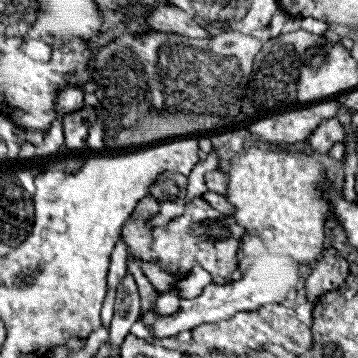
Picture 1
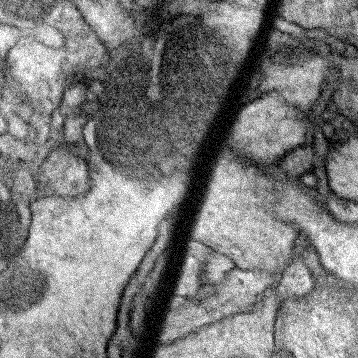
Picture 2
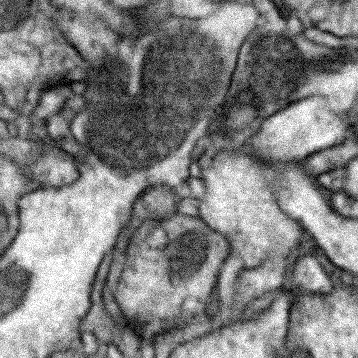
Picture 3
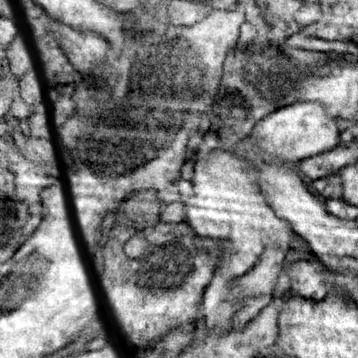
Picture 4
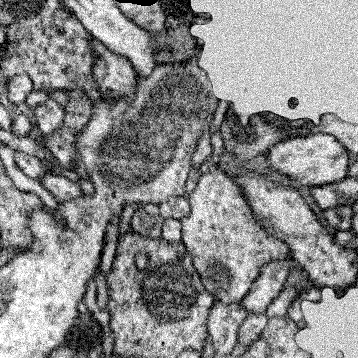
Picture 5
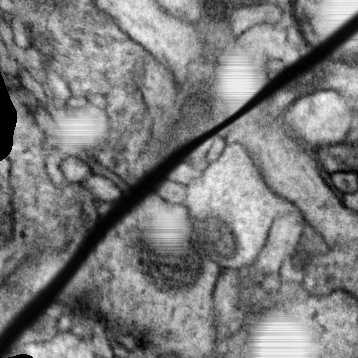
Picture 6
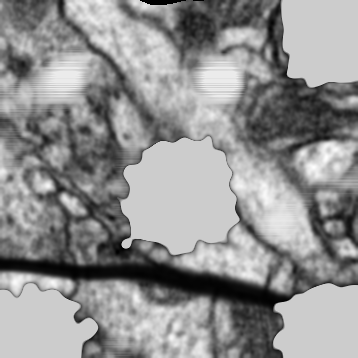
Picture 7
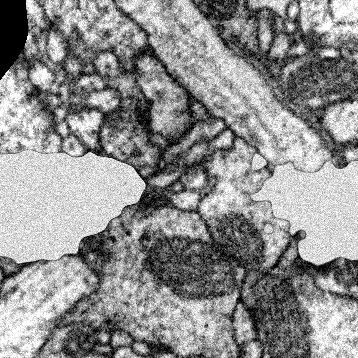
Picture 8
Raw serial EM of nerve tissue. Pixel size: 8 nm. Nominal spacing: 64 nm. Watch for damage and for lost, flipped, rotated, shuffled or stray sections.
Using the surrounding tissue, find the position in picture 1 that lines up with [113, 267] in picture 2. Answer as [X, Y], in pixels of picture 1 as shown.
[102, 230]

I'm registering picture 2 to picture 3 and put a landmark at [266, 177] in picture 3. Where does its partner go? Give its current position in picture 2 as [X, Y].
[248, 176]

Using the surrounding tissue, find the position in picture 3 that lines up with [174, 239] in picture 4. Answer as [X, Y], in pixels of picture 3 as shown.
[188, 231]

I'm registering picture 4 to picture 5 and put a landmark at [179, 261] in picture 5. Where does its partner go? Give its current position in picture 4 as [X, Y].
[177, 240]

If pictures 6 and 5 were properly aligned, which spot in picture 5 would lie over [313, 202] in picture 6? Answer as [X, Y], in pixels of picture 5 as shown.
[304, 238]

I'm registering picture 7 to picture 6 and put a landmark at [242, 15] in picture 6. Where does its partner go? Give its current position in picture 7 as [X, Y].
[223, 35]

